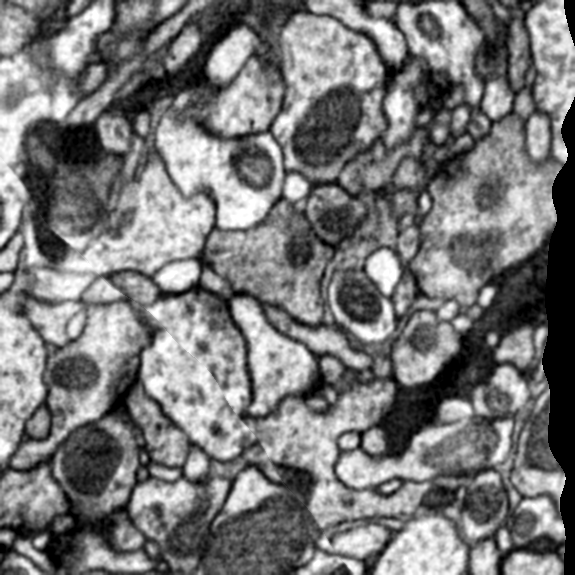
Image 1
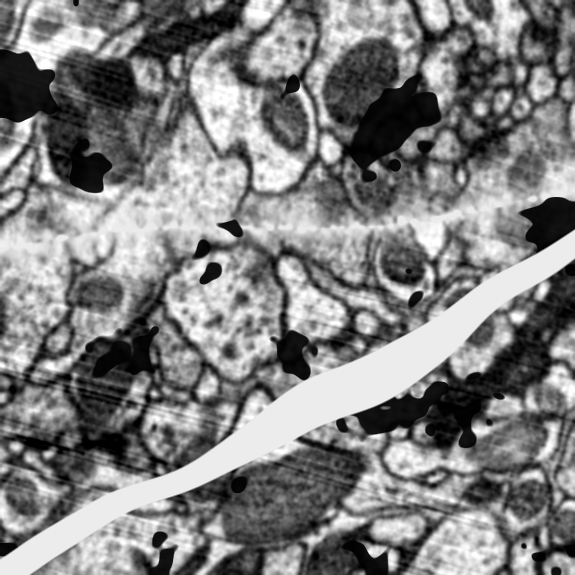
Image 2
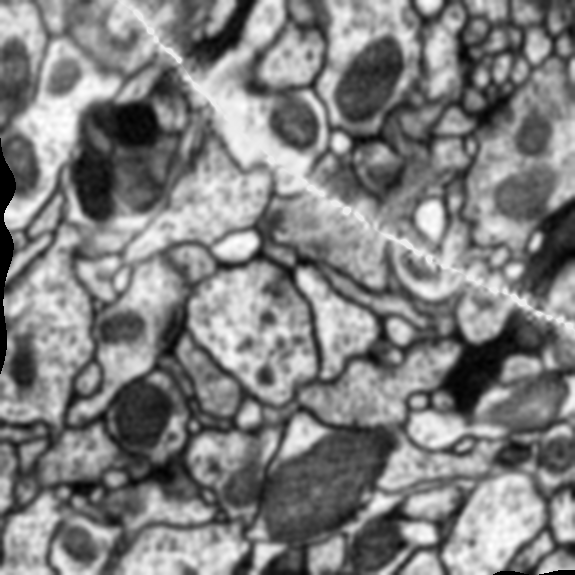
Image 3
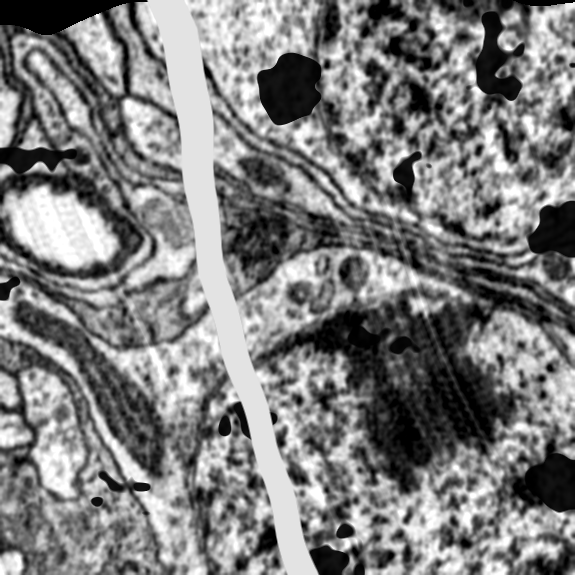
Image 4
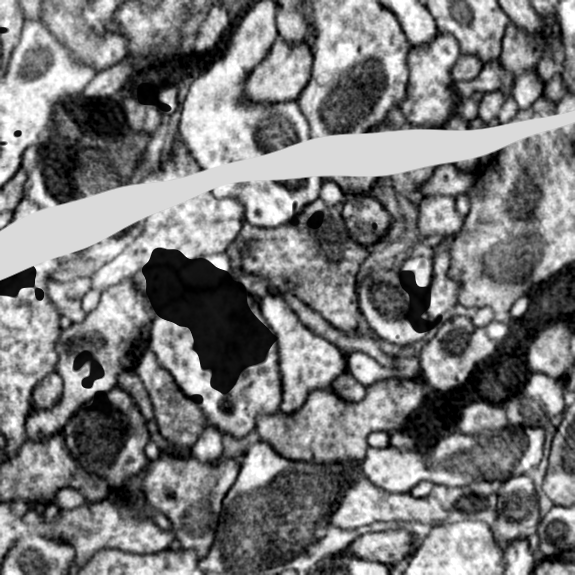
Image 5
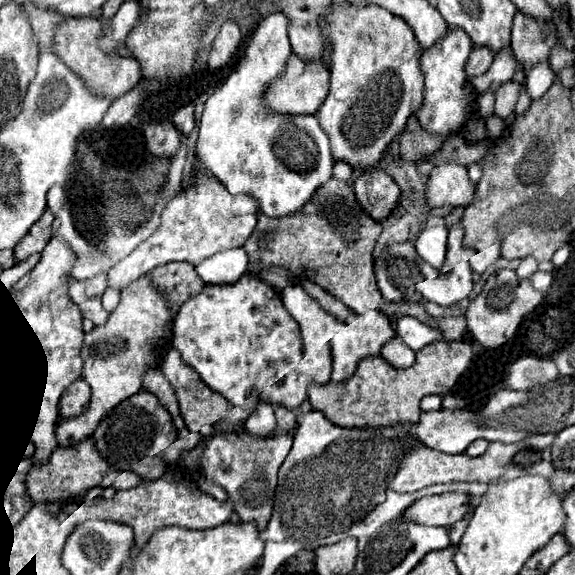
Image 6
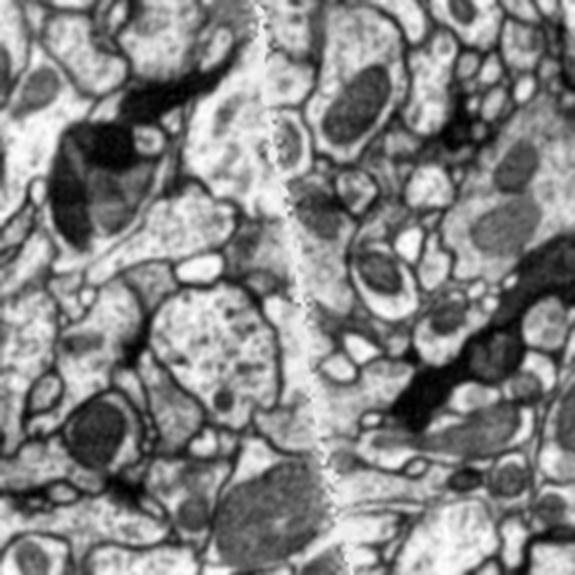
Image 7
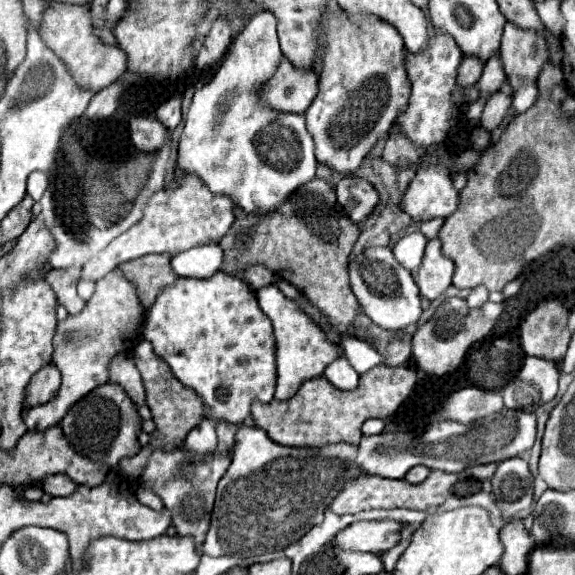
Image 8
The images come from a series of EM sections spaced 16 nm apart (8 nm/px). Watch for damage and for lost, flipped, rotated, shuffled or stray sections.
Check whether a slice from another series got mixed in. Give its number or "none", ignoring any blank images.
4

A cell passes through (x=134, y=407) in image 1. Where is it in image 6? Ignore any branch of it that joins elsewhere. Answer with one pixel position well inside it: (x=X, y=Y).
(x=207, y=416)

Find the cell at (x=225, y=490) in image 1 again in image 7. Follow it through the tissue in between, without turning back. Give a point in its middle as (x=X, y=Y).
(x=187, y=490)

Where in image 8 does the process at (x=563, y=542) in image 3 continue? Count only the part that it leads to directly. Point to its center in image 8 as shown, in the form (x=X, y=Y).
(x=519, y=544)

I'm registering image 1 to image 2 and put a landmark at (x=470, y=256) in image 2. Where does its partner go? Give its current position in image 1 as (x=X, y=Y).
(x=425, y=287)

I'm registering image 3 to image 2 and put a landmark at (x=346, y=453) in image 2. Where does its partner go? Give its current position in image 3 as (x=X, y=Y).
(x=371, y=432)

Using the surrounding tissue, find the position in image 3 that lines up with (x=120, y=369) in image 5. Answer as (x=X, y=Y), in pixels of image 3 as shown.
(x=157, y=351)

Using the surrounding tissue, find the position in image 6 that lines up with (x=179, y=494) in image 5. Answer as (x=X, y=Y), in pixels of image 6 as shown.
(x=235, y=467)

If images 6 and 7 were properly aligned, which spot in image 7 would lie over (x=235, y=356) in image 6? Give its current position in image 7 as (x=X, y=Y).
(x=208, y=359)

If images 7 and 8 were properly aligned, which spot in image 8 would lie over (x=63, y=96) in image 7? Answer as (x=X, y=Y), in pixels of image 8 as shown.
(x=62, y=89)

